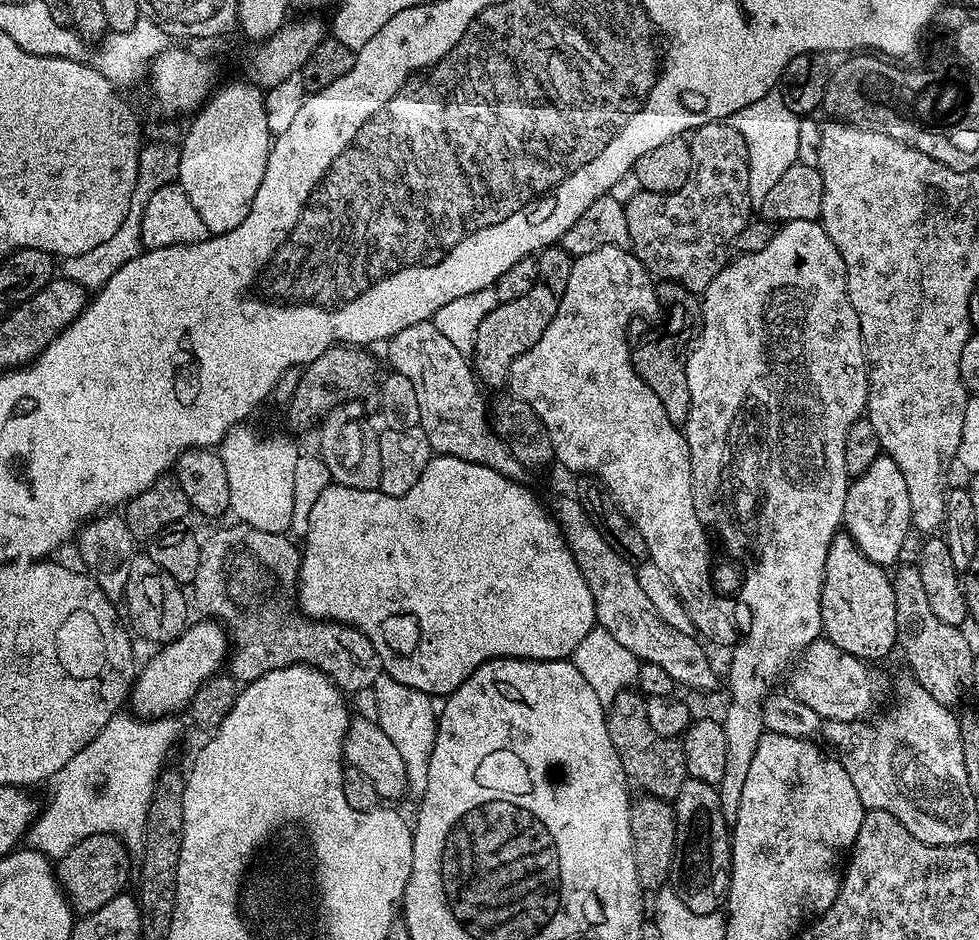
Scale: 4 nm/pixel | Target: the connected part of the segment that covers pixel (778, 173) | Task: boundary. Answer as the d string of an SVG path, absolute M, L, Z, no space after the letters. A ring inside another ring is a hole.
M773 90L758 98L758 102L734 113L730 117L730 123L734 130L738 130L738 134L742 134L746 142L750 170L750 198L753 205L759 206L769 190L782 178L782 174L786 174L786 170L790 170L790 166L794 166L801 159L801 117L796 116L794 110L786 106L786 102L782 102L779 91Z

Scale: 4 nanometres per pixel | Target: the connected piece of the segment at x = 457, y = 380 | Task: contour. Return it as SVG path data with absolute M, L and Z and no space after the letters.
M423 320L406 330L398 330L386 341L391 371L405 376L414 386L418 402L418 426L426 434L433 453L453 456L478 466L490 466L498 470L507 480L523 481L526 475L524 465L514 458L507 444L500 439L486 415L484 396L478 377L469 357L458 350L432 320Z

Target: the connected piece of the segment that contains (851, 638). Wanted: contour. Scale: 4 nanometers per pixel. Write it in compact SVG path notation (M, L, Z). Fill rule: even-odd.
M847 534L836 535L830 542L830 554L826 554L822 582L822 636L834 642L838 650L846 650L846 654L854 654L854 658L865 662L882 659L898 644L891 575L885 565L870 562Z

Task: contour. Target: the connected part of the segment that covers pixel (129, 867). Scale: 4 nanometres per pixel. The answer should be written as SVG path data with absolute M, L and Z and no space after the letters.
M99 832L90 838L82 838L78 846L59 857L54 871L73 913L87 914L98 910L98 906L106 906L106 902L127 889L124 887L128 884L128 875L134 872L134 860L118 836L111 832Z

